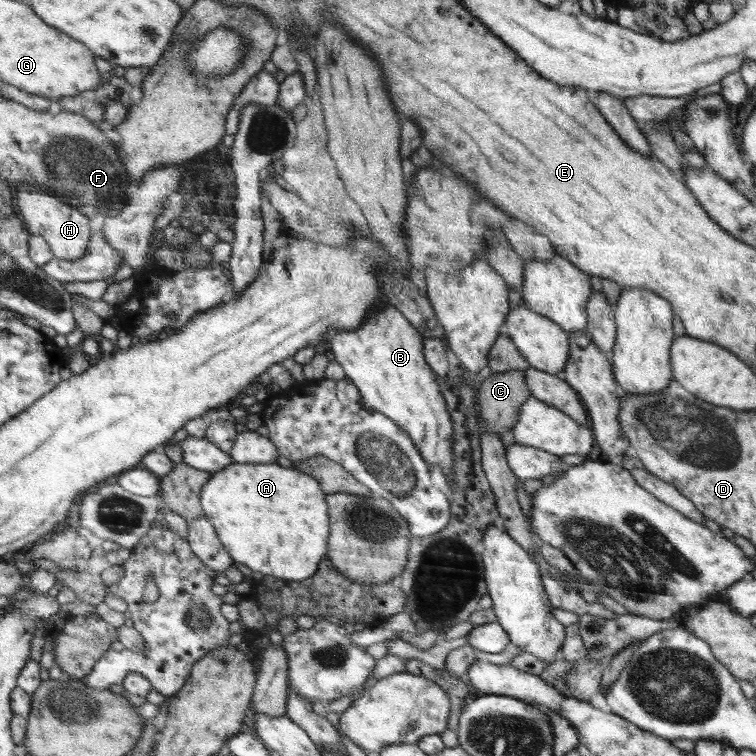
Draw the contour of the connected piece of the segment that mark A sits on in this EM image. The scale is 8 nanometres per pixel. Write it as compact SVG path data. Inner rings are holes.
M236 463L212 474L201 490L201 507L213 524L218 538L234 559L263 575L303 581L318 570L318 562L326 554L329 514L326 512L326 493L312 476L304 474L300 466L288 468L276 463Z

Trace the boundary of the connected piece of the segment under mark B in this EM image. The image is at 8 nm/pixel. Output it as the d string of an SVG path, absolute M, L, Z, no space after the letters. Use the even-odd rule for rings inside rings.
M388 304L381 311L370 313L365 318L365 322L355 328L355 331L336 331L330 338L330 350L336 362L344 369L346 378L358 387L364 406L367 409L385 413L393 421L397 421L412 437L413 443L417 445L429 468L435 467L442 470L449 481L453 479L452 421L446 410L445 397L441 390L438 390L438 384L430 374L429 364L424 362L422 336L412 328L412 325L397 308Z

